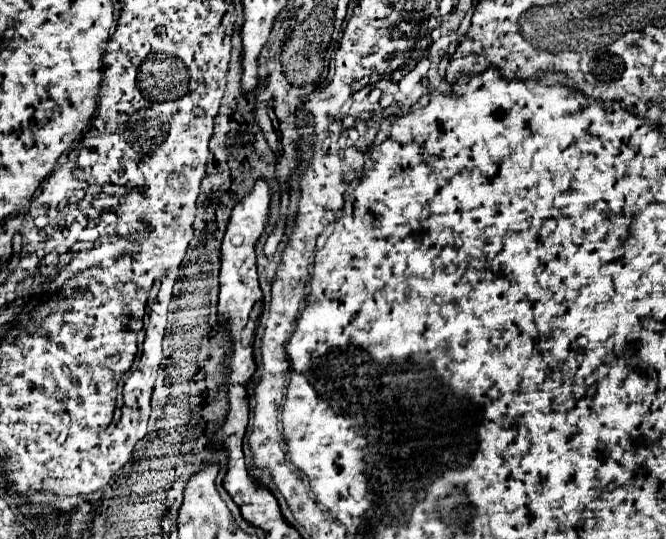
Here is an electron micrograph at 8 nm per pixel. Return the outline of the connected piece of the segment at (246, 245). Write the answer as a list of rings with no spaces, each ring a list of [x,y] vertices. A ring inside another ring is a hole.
[[[264,179],[256,181],[254,189],[232,209],[230,223],[222,241],[222,269],[220,269],[220,301],[218,301],[218,313],[232,313],[236,317],[230,317],[228,321],[236,321],[236,329],[226,329],[232,339],[232,355],[236,345],[240,343],[240,331],[246,327],[250,319],[250,311],[262,303],[262,291],[258,285],[256,275],[256,253],[254,245],[258,237],[264,231],[264,225],[268,221],[268,205],[270,205],[270,193]]]

